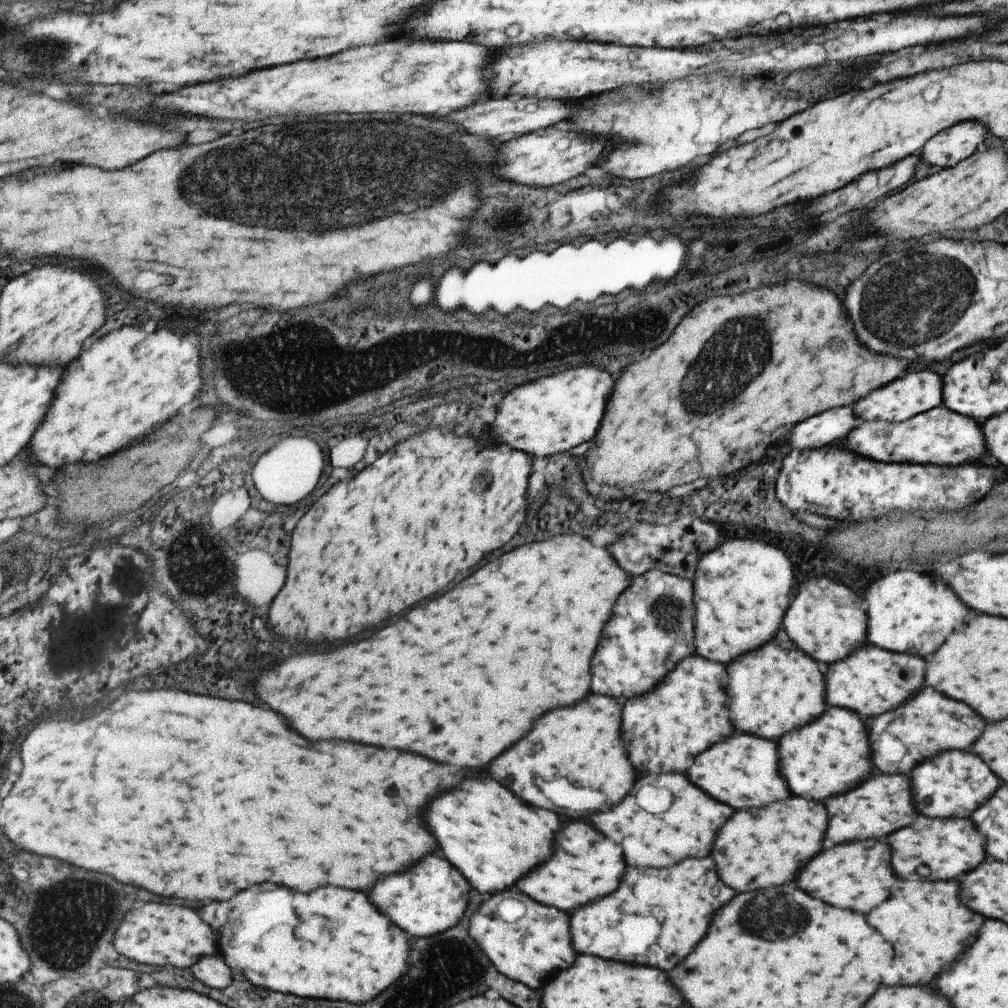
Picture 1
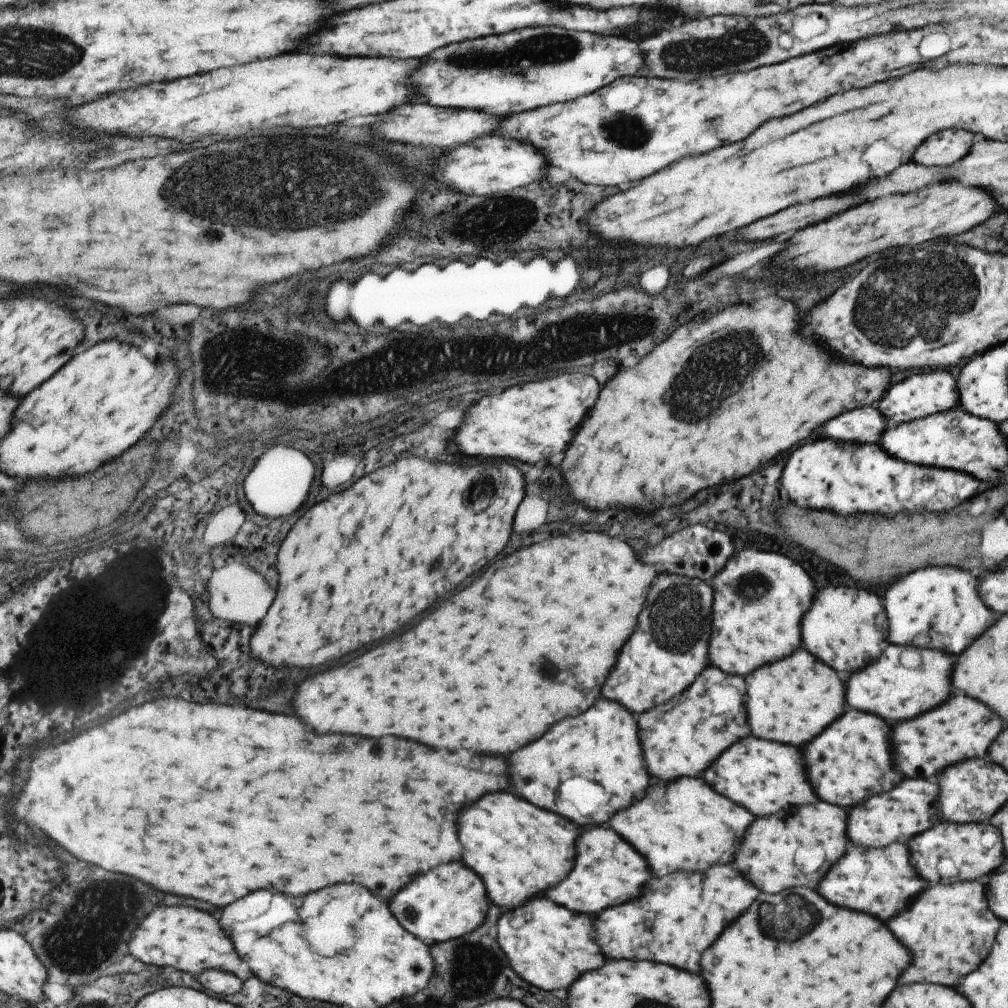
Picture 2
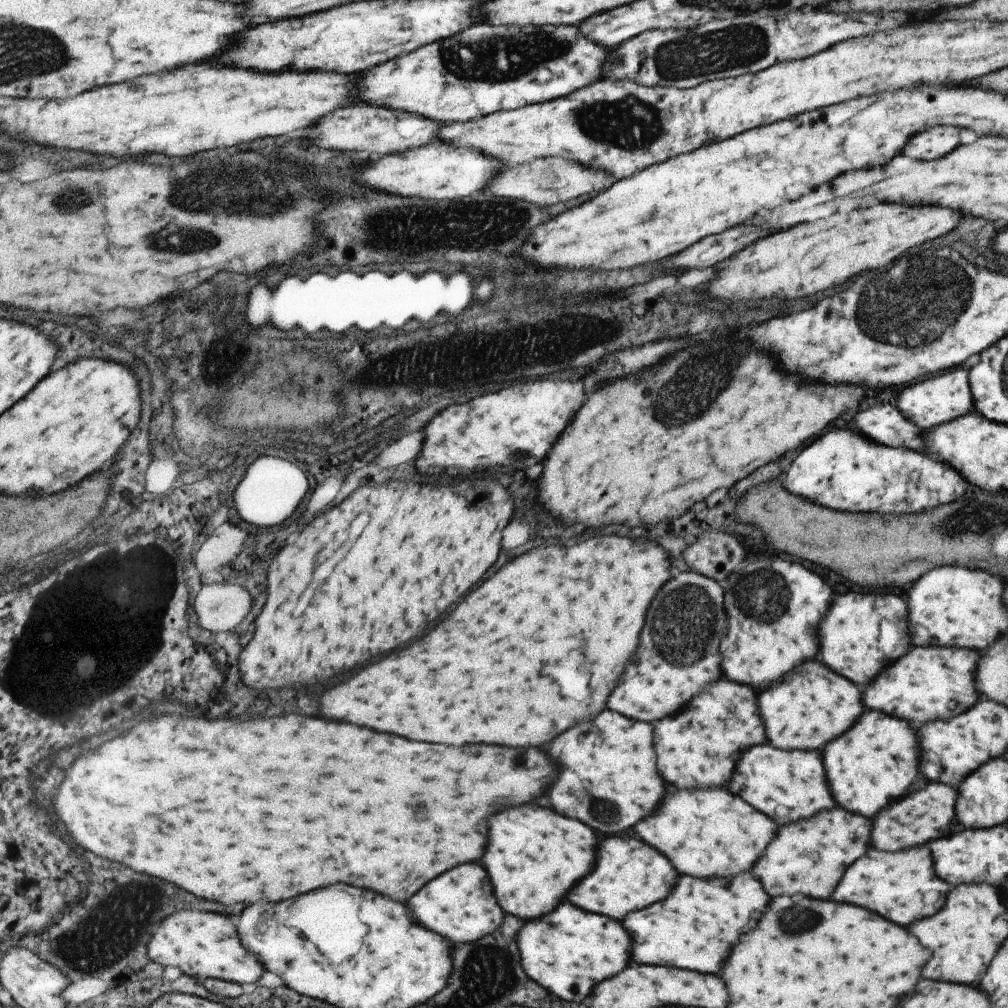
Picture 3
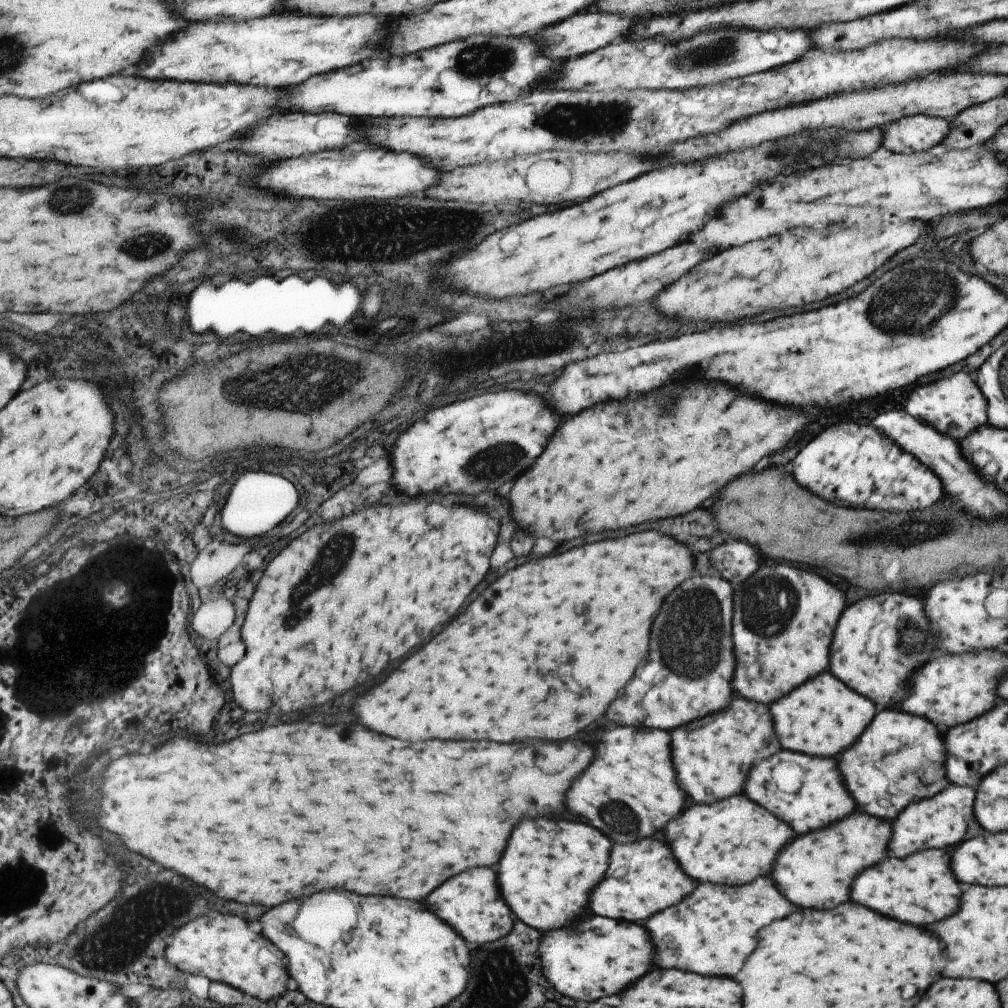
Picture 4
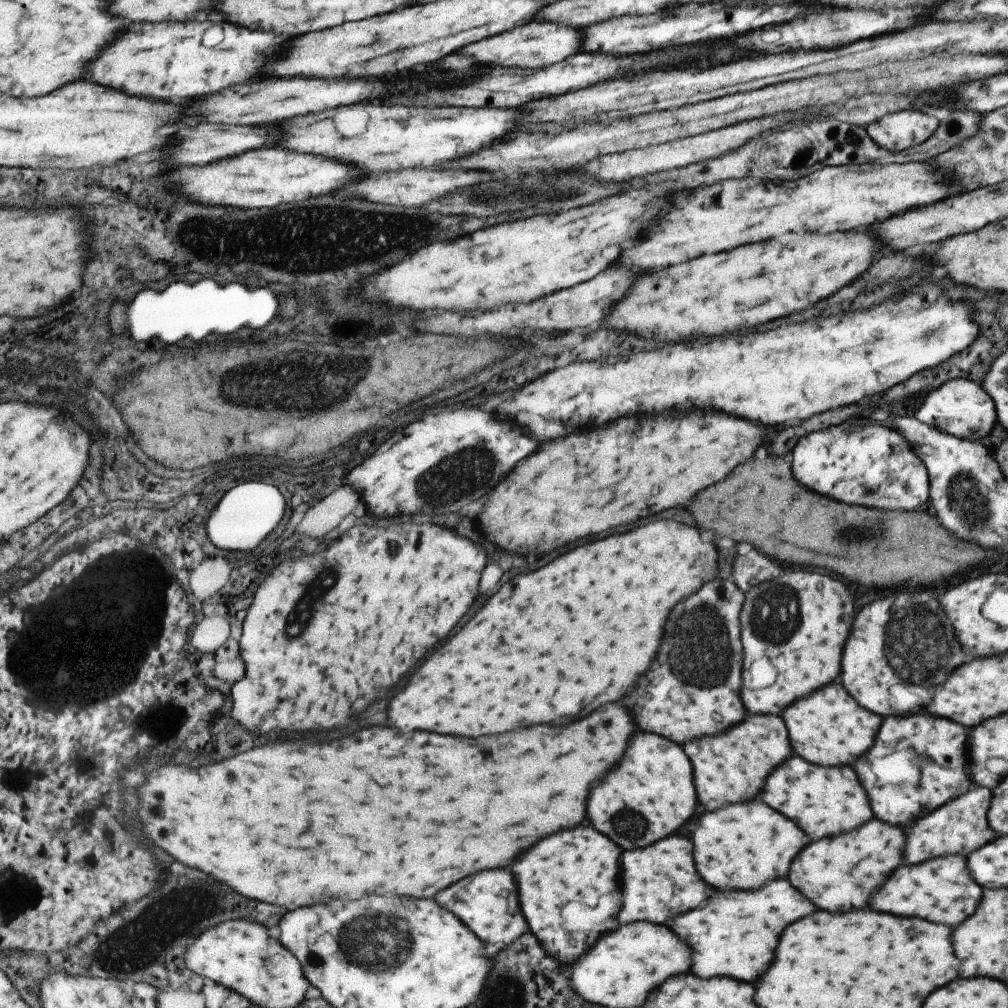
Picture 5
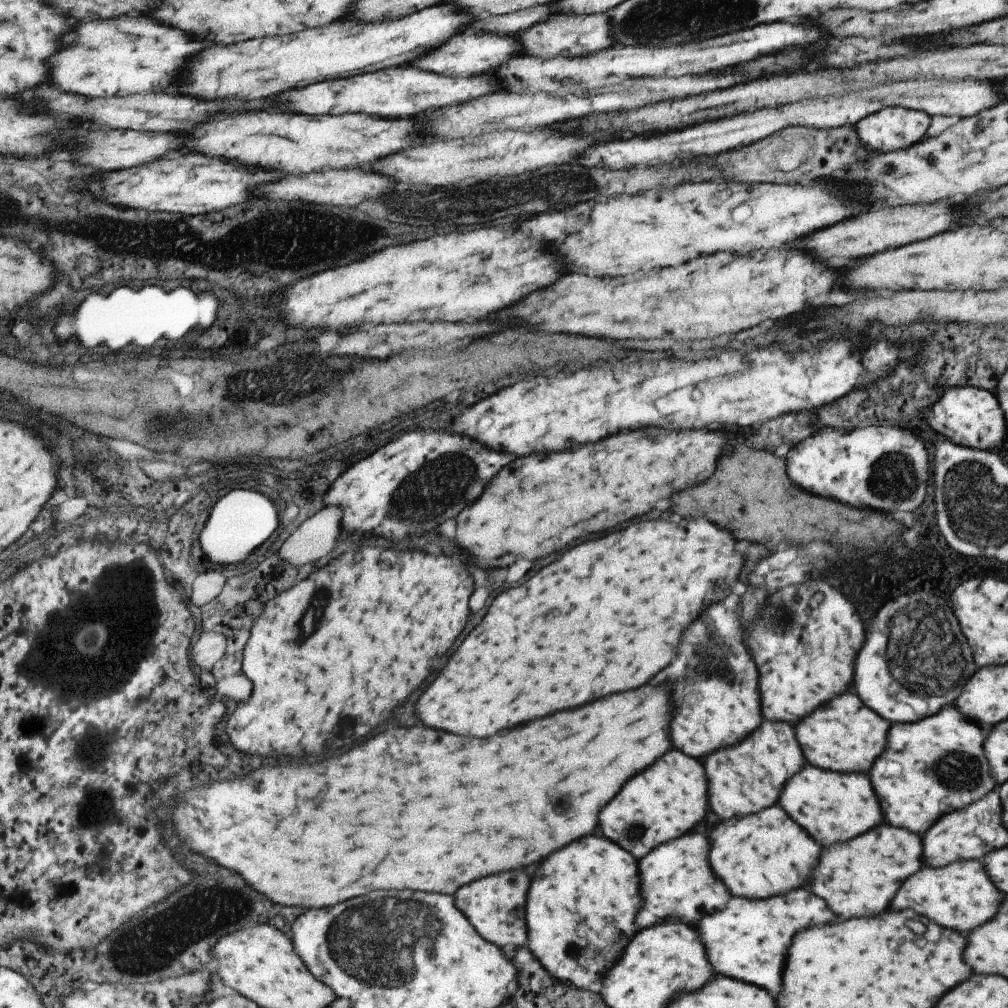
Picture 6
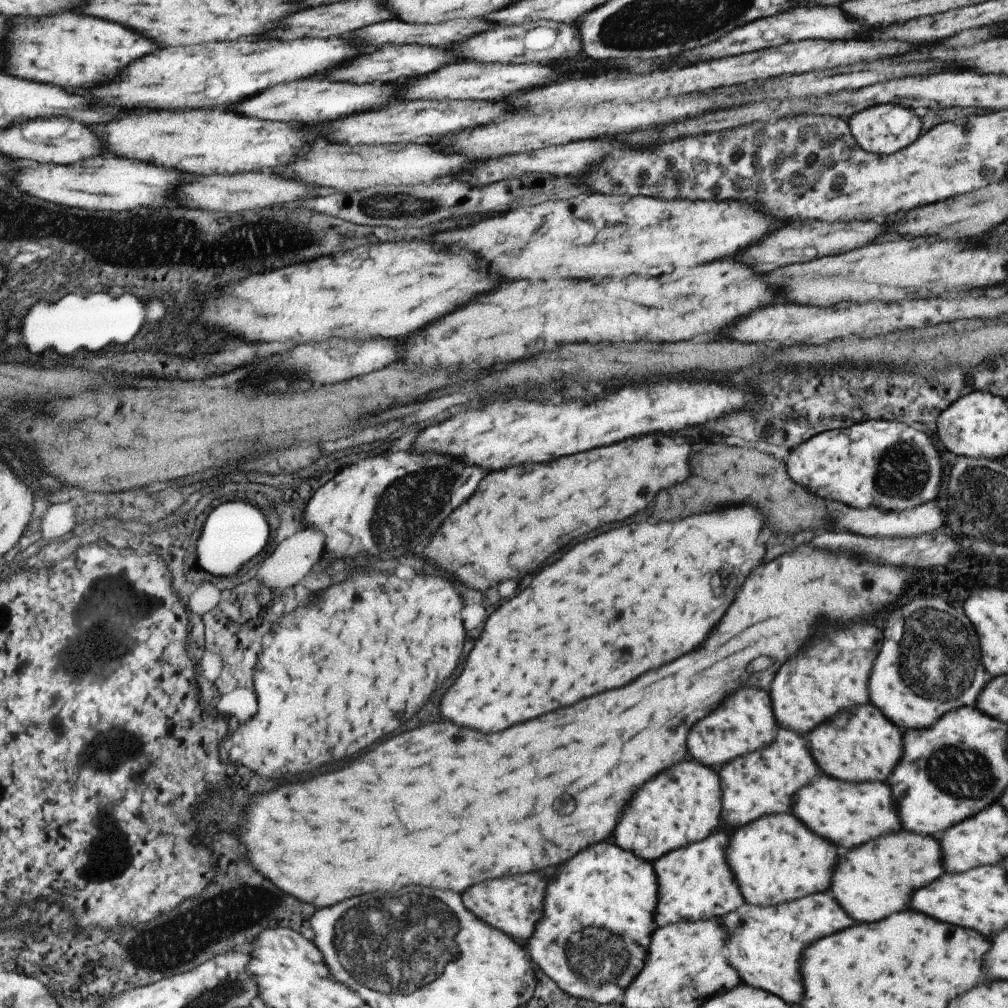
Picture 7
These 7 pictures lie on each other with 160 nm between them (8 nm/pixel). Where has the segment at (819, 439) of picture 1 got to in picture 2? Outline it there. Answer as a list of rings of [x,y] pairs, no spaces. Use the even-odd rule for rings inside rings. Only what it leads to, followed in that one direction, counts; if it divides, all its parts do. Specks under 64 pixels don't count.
[[[873,406],[857,408],[851,412],[843,412],[841,416],[823,424],[822,437],[839,442],[855,442],[855,444],[877,443],[884,428],[895,426],[895,422],[887,420]]]

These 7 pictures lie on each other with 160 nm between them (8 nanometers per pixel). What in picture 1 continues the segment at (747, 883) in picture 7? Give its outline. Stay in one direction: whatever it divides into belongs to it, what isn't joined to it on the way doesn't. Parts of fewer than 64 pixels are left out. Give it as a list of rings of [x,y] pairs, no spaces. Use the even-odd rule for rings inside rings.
[[[647,774],[645,778],[635,780],[629,794],[615,808],[593,814],[591,822],[595,830],[623,848],[627,866],[665,868],[683,858],[709,856],[719,828],[731,814],[733,810],[727,804],[699,792],[683,774]],[[643,784],[645,790],[651,790],[651,804],[645,802],[645,806],[649,806],[645,810],[637,808],[635,802],[637,790]]]

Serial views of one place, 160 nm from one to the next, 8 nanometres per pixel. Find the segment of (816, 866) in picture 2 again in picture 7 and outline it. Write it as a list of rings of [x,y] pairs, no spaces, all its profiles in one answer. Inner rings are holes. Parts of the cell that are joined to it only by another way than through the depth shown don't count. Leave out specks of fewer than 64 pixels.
[[[905,830],[875,838],[863,846],[851,848],[837,856],[829,890],[837,904],[857,922],[877,922],[893,912],[909,906],[915,890],[927,886],[945,873],[941,866],[939,840],[931,836],[917,836]],[[937,842],[937,848],[935,848]]]

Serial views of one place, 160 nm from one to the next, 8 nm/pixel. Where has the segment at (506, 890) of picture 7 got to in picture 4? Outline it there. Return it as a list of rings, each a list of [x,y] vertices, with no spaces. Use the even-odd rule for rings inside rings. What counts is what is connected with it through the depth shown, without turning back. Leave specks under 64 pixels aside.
[[[473,868],[449,878],[425,898],[425,906],[445,921],[463,941],[476,942],[479,946],[503,938],[515,922],[515,916],[511,916],[511,910],[499,896],[497,878],[491,868]]]

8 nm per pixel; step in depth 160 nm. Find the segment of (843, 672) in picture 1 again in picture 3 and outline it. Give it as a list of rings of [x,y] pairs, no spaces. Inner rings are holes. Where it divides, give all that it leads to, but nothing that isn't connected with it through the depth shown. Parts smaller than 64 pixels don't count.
[[[911,648],[865,686],[863,704],[865,708],[911,722],[915,730],[925,723],[956,717],[977,700],[973,688],[977,660],[979,652],[967,652],[963,648]]]

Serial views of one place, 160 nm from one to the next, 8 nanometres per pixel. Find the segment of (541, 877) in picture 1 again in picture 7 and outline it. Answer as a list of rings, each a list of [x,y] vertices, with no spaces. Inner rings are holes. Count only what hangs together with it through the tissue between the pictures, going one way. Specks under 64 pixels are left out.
[[[713,832],[701,842],[689,843],[651,862],[659,886],[654,910],[657,927],[709,918],[719,920],[744,903],[744,898],[741,898],[737,890],[732,870],[727,868],[723,860],[725,848],[727,848],[727,834]]]

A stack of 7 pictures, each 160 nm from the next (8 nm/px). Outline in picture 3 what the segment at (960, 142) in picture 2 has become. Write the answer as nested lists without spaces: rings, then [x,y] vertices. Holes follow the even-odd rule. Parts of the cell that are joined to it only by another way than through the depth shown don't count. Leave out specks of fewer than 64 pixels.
[[[933,126],[923,132],[917,132],[907,140],[901,154],[913,160],[935,160],[951,152],[959,144],[959,130],[949,126]]]

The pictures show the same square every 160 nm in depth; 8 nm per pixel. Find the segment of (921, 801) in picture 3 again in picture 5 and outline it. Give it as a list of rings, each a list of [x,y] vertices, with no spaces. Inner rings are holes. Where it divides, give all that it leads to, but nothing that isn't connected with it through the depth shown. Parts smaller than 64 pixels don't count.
[[[973,787],[971,790],[947,801],[939,808],[928,812],[922,818],[915,819],[905,832],[905,848],[903,856],[907,864],[919,864],[927,858],[943,856],[943,854],[969,854],[975,848],[981,848],[997,837],[995,831],[991,830],[986,819],[988,804],[990,803],[991,790],[987,787]]]

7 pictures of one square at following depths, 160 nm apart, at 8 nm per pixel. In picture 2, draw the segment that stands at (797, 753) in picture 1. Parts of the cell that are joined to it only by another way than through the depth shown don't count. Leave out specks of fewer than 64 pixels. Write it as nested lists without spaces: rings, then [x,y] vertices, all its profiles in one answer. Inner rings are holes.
[[[845,710],[841,718],[805,744],[803,750],[807,776],[817,796],[826,803],[848,810],[849,806],[862,803],[867,796],[891,790],[905,777],[891,764],[889,736],[889,728],[883,720],[879,720],[879,716]]]

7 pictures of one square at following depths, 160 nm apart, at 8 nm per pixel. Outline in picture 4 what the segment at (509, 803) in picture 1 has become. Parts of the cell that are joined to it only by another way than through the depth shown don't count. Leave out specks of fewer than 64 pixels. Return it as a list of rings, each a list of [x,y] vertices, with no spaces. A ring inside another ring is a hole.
[[[521,820],[509,834],[507,846],[501,854],[497,868],[497,882],[501,896],[521,922],[527,926],[551,932],[569,926],[575,918],[583,916],[587,896],[599,884],[607,870],[611,842],[595,828],[569,820]]]

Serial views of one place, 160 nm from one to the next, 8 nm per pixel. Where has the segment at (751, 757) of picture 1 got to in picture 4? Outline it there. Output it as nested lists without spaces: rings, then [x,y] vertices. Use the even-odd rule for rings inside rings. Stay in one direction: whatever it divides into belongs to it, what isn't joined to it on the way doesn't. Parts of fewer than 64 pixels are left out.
[[[779,750],[777,754],[757,762],[748,774],[745,796],[755,804],[763,806],[779,820],[783,820],[785,824],[789,824],[795,830],[795,834],[823,828],[835,820],[849,816],[855,810],[855,802],[843,788],[841,774],[833,758],[813,758],[789,750]],[[777,764],[785,764],[787,768],[775,768]]]

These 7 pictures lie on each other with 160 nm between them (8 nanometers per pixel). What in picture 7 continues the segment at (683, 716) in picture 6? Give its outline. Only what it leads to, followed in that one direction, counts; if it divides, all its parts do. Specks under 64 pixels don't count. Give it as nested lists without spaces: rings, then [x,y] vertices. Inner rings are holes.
[[[743,688],[737,690],[735,696],[723,700],[717,712],[711,716],[699,720],[687,734],[687,752],[691,748],[691,758],[705,764],[719,768],[735,756],[743,756],[747,752],[759,750],[767,746],[774,739],[776,730],[779,728],[774,714],[771,714],[771,702],[769,696],[761,690]]]

